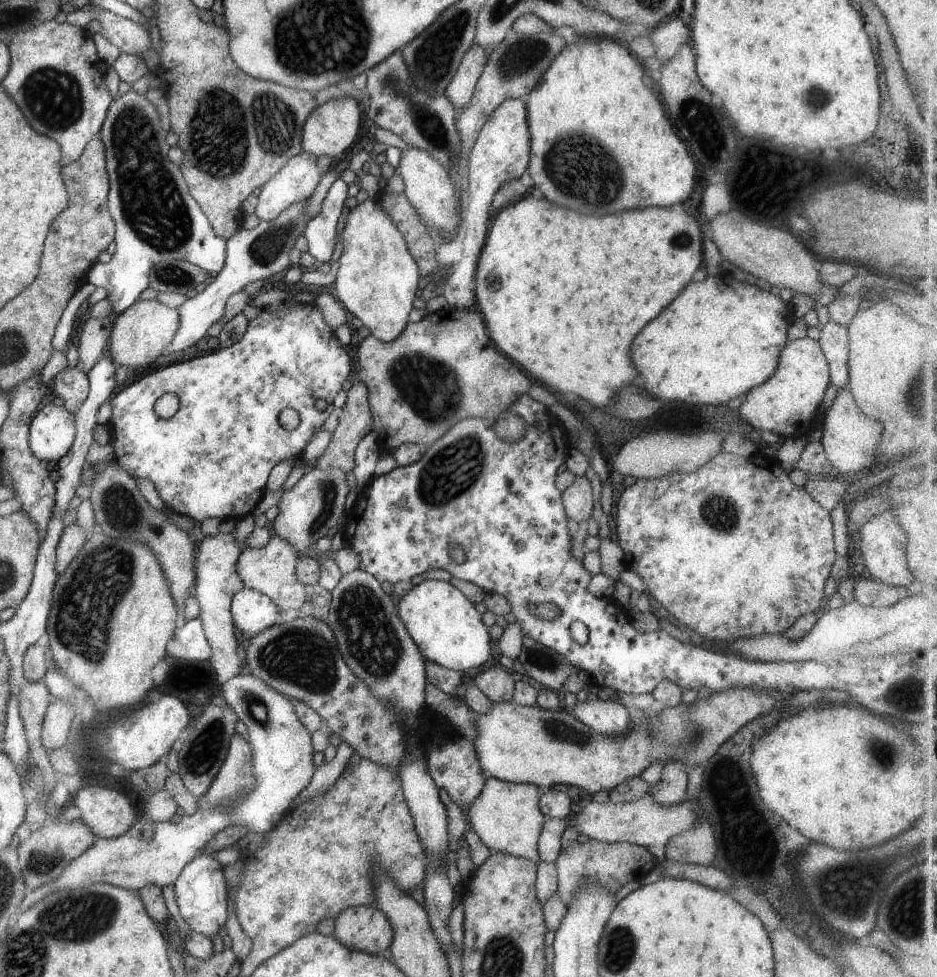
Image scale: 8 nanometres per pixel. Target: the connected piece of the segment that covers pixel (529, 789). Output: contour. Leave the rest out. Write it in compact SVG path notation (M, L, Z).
M493 776L486 778L479 796L468 806L467 818L473 832L491 853L507 853L539 862L536 846L545 817L538 807L541 791L527 783L510 783Z

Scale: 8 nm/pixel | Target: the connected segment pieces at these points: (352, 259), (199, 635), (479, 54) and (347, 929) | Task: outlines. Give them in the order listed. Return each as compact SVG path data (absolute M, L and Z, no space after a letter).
M377 196L365 199L346 212L340 234L342 251L339 256L333 288L335 300L369 330L373 338L391 342L408 323L411 302L421 290L421 278L415 260L406 248L405 240L387 212L378 204Z
M193 617L181 628L175 628L175 640L185 648L183 658L187 660L207 660L209 658L209 642L205 638L201 620Z
M472 44L462 56L459 66L443 94L453 104L455 112L459 113L461 108L467 106L485 61L485 50L477 44Z
M373 905L344 908L334 920L332 937L353 951L379 954L389 948L392 936L383 911Z

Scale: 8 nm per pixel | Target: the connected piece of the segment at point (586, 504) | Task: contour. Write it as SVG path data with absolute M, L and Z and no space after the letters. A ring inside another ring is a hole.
M576 476L573 482L561 493L566 517L581 522L590 518L593 506L591 487L584 476Z

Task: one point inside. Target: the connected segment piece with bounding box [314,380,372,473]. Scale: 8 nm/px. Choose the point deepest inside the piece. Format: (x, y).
(355, 421)

